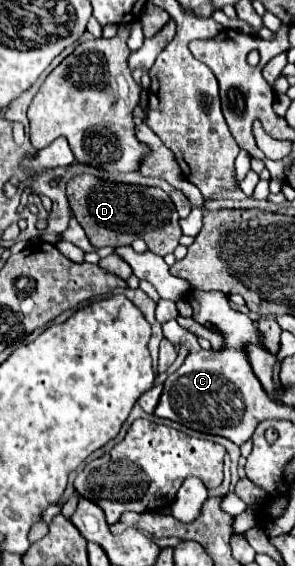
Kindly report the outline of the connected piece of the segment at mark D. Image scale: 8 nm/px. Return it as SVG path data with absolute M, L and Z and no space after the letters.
M75 175L67 183L67 199L77 221L93 247L119 247L131 245L135 239L145 239L151 253L165 257L179 245L181 227L179 215L171 197L159 187L125 185L103 181L97 175Z

